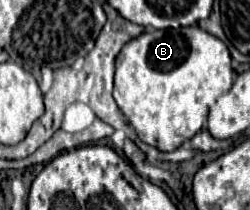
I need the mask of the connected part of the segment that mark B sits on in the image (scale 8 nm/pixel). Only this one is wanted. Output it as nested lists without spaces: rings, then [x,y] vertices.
[[[198,25],[170,31],[148,29],[140,37],[130,39],[116,57],[114,99],[144,143],[158,147],[160,151],[174,151],[204,127],[210,99],[226,93],[232,87],[232,83],[234,69],[230,51],[218,37],[210,35]]]

